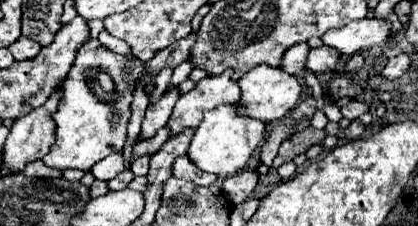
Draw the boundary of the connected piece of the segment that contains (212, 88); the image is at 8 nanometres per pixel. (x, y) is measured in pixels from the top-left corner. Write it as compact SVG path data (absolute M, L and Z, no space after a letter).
M226 69L218 77L206 77L196 83L196 87L188 93L184 93L168 119L170 137L176 137L184 129L196 129L202 121L202 113L208 109L216 109L218 105L236 103L240 99L238 83L230 79L232 71Z

